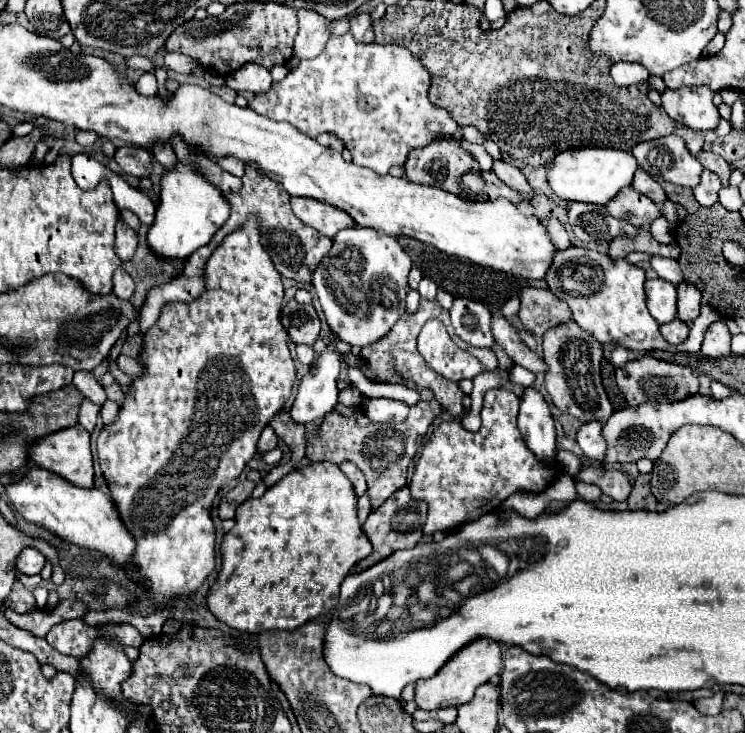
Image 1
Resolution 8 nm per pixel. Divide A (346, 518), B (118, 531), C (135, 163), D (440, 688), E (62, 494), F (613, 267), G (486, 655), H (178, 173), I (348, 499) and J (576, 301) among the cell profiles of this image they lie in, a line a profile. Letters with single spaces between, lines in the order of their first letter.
A I
B E
C
D G
F J
H

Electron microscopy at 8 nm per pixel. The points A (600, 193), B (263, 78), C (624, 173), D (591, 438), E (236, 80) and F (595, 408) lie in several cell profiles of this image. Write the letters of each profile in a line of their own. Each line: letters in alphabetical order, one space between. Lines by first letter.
A C
B E
D
F

